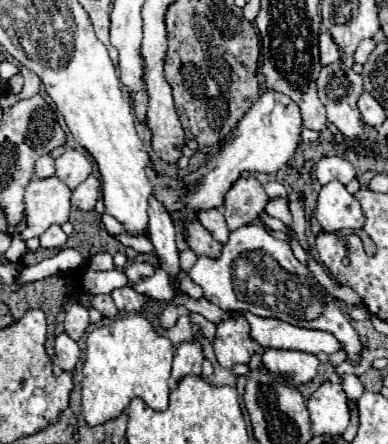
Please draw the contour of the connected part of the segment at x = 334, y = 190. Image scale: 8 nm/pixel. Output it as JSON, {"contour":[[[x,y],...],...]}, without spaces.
{"contour":[[[331,181],[323,185],[317,197],[315,217],[323,227],[323,231],[329,233],[337,233],[345,229],[361,229],[365,223],[361,205],[339,181]]]}

